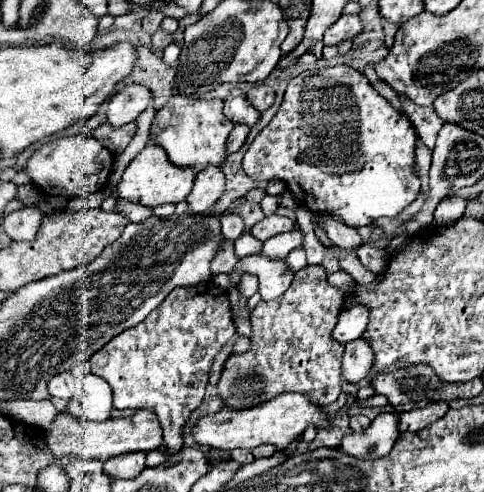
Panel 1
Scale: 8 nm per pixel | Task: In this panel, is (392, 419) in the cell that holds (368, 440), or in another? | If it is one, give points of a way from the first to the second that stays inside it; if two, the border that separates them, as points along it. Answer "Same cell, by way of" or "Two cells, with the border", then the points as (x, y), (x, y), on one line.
Same cell, by way of (383, 434)

